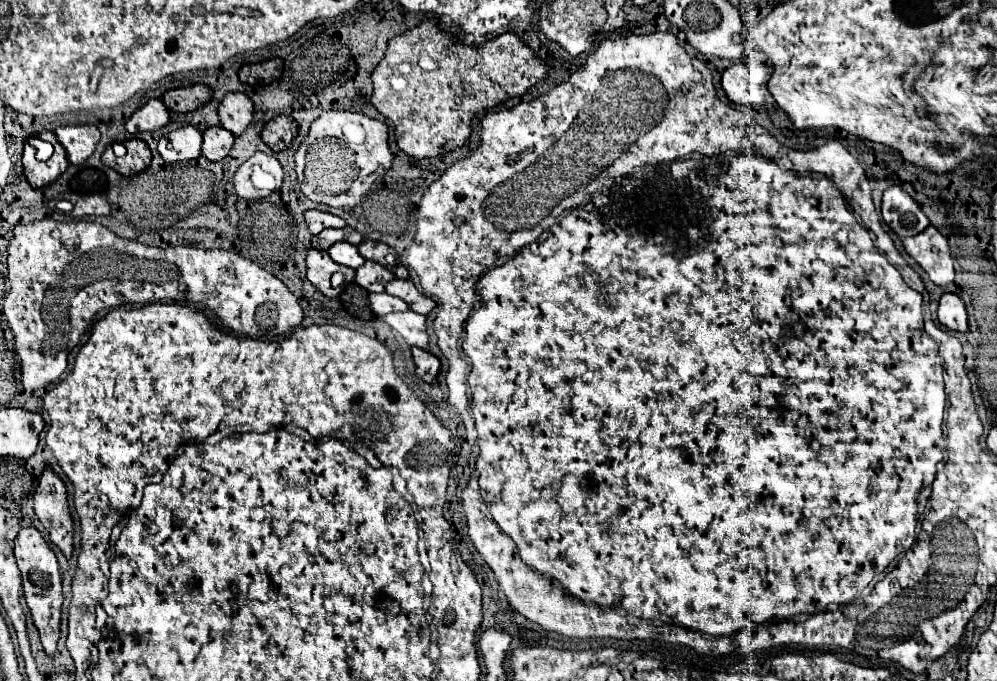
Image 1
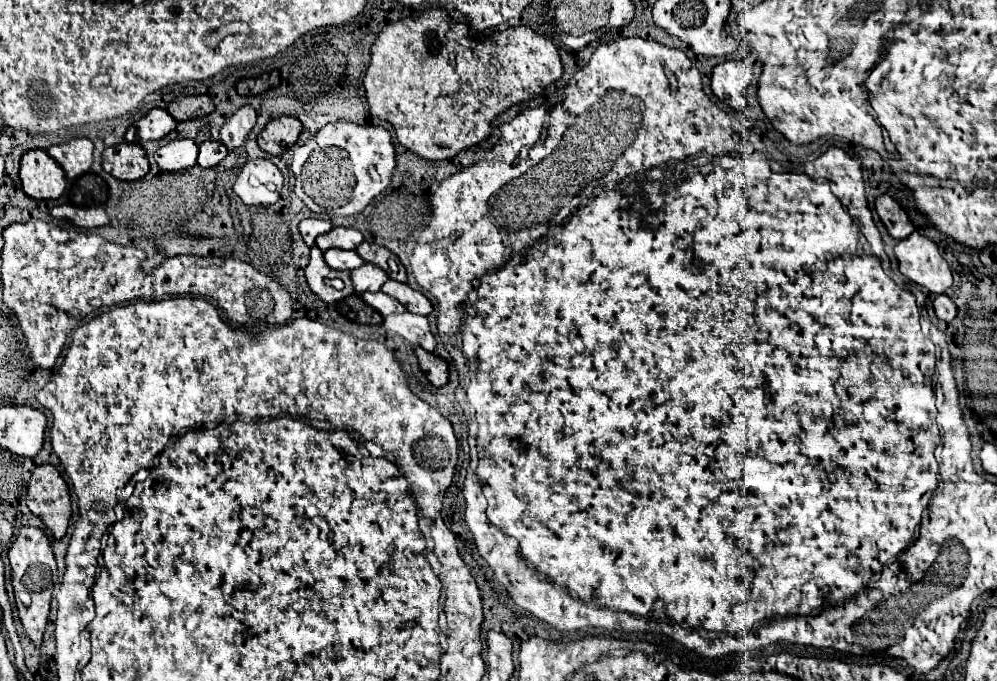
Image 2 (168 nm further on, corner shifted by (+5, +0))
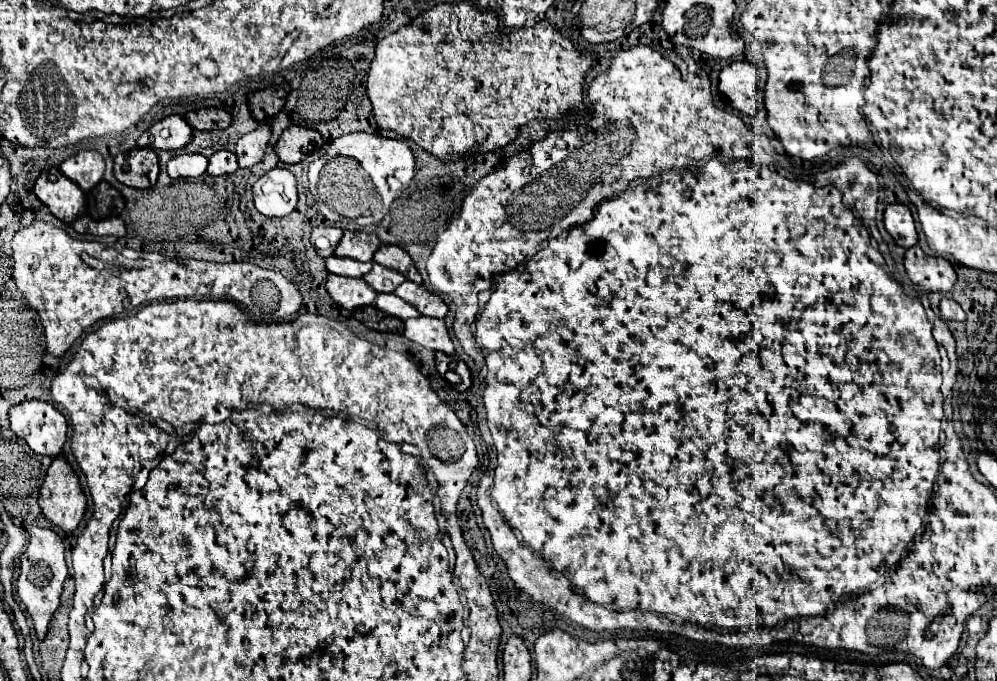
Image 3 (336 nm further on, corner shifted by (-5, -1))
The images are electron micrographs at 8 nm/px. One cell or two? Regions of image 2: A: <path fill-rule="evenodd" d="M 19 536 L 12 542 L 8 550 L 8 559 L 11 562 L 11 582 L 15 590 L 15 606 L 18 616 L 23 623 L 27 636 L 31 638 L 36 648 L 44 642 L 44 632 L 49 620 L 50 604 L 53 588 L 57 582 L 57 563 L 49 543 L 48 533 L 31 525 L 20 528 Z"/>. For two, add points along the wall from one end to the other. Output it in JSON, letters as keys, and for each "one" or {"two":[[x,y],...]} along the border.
{"A":"one"}

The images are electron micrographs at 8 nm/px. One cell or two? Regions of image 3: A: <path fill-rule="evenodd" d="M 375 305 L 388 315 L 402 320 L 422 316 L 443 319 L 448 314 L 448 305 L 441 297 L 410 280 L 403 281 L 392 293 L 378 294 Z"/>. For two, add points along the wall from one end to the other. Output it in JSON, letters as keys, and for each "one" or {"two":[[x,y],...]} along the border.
{"A":{"two":[[394,291],[412,304],[421,316]]}}

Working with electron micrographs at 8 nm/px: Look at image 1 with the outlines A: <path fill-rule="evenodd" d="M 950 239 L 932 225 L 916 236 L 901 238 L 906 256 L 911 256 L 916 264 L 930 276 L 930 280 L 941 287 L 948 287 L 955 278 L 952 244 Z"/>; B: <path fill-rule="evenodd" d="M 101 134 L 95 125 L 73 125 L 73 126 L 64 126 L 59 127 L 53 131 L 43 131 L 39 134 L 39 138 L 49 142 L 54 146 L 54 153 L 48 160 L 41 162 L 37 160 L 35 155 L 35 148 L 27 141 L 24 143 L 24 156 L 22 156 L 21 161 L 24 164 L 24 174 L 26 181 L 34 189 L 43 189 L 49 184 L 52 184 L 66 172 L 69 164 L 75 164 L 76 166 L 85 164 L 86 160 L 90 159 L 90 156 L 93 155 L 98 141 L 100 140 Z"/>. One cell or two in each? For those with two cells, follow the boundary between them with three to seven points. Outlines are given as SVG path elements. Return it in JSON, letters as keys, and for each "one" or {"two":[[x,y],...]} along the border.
{"A":"one","B":{"two":[[54,132],[55,138],[65,152],[65,158],[69,163]]}}

